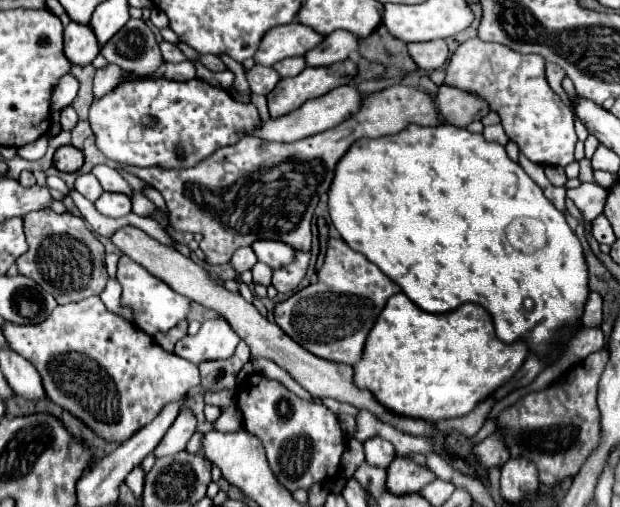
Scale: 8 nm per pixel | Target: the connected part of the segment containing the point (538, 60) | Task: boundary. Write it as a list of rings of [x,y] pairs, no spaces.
[[[472,38],[462,42],[446,68],[446,84],[470,90],[484,98],[502,118],[504,132],[520,146],[520,152],[536,162],[550,166],[568,166],[574,162],[574,114],[558,98],[546,80],[546,60],[538,54],[518,54],[502,44]]]

